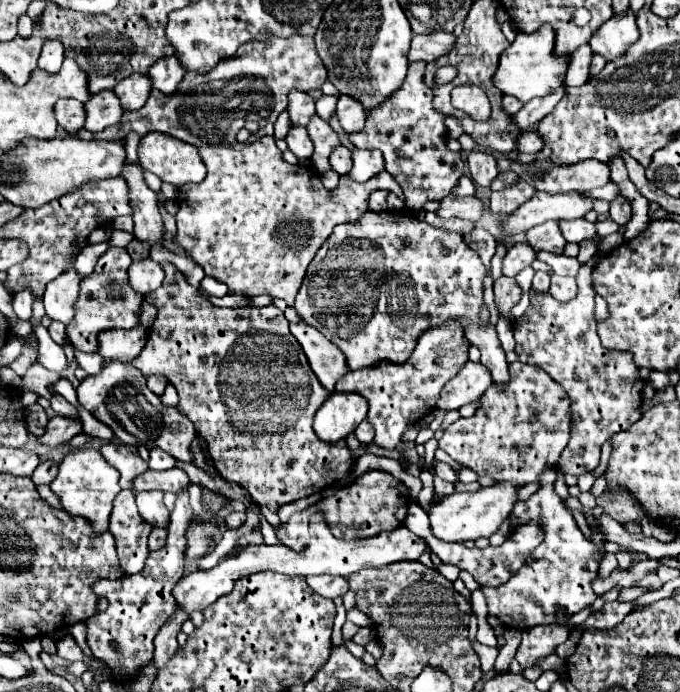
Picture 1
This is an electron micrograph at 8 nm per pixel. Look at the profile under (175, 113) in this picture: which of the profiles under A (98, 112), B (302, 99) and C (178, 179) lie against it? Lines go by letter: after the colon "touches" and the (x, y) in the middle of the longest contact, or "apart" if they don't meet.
A: touches (112, 124)
B: touches (293, 91)
C: touches (172, 136)

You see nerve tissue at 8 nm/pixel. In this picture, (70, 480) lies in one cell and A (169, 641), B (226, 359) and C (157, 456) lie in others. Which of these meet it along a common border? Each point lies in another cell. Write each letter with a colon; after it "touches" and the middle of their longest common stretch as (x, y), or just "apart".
A: apart
B: apart
C: apart

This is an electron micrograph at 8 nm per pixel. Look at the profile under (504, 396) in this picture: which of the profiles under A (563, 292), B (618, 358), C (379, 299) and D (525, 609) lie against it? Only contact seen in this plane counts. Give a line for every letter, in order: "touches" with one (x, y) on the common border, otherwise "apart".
A: apart
B: touches (566, 395)
C: touches (508, 378)
D: touches (545, 470)

